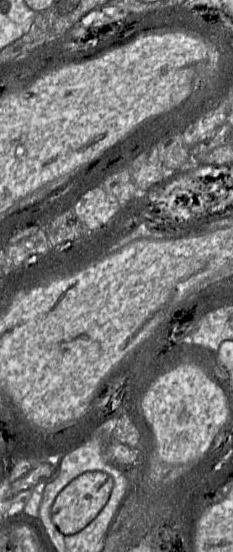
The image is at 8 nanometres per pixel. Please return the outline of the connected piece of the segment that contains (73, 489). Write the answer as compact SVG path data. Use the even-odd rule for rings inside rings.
M87 471L72 480L56 497L51 507L51 518L65 536L84 529L104 508L114 485L113 478L103 471Z

